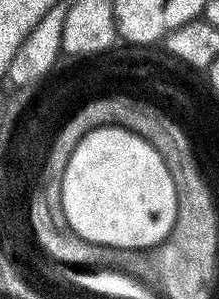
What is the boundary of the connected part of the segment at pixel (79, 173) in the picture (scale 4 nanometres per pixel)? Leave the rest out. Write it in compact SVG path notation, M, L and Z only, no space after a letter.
M108 125L83 135L65 168L61 184L61 202L67 223L83 239L91 243L109 245L112 249L149 249L157 245L171 231L177 218L177 182L171 179L167 163L145 141L144 136L130 129Z

